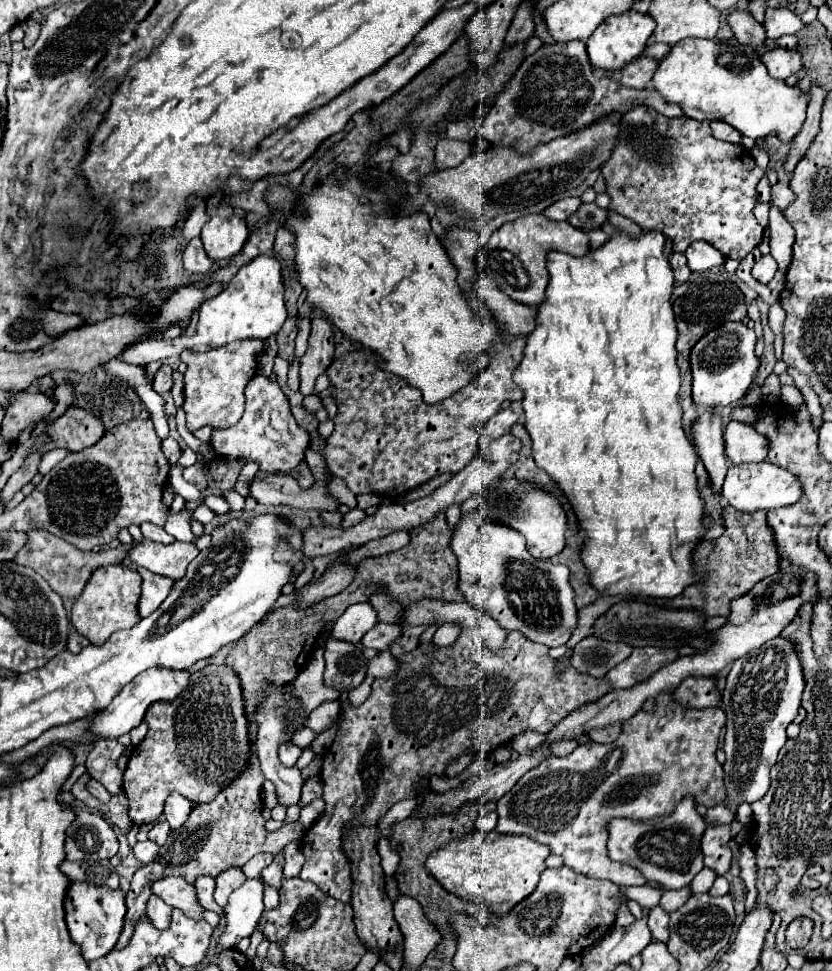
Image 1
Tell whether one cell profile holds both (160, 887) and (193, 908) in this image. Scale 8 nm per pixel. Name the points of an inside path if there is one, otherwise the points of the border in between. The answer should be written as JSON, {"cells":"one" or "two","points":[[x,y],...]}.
{"cells":"one","points":[[162,886]]}

